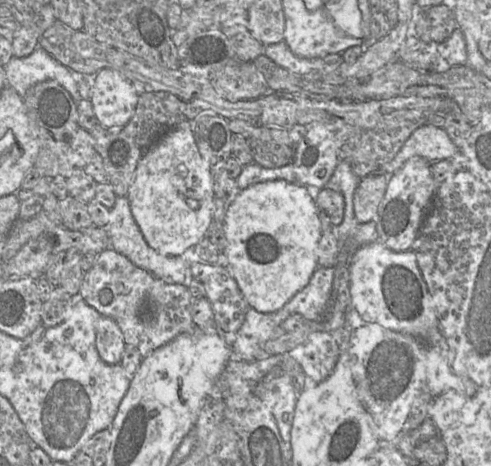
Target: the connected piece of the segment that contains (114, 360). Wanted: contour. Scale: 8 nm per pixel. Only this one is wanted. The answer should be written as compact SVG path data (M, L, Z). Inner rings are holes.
M101 315L96 321L96 348L101 359L110 365L120 364L125 345L124 335L118 324Z

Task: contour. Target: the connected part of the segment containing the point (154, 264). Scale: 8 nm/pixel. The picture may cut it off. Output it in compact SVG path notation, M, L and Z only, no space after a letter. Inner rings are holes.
M117 196L116 203L110 209L110 220L106 229L110 239L109 247L125 255L135 265L149 271L156 277L169 283L183 284L189 287L193 276L187 262L181 256L161 255L147 244L131 213L127 197Z

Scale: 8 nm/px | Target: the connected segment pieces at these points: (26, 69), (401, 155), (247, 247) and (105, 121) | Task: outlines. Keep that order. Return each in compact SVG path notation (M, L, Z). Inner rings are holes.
M37 47L26 57L12 56L4 69L7 85L21 97L24 97L36 83L54 80L69 92L75 104L82 99L78 90L78 82L72 75L73 71L41 47Z
M426 123L409 136L395 157L379 172L391 175L399 170L407 160L415 156L434 162L449 159L457 151L458 147L444 128Z
M283 179L255 183L242 189L225 214L228 271L237 282L249 306L262 313L282 308L310 281L317 264L317 247L322 234L319 209L308 189Z
M100 69L94 77L90 101L97 122L107 129L121 129L135 113L139 94L117 70Z

